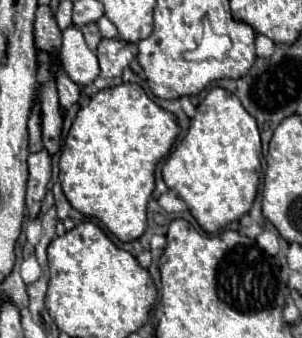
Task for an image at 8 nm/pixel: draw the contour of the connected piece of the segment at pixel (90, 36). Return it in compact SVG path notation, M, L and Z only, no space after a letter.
M92 22L92 24L86 24L86 26L82 26L80 28L80 32L84 34L84 38L86 38L86 44L88 44L88 48L94 52L96 50L96 46L98 46L98 42L102 40L102 36L100 36L100 30L98 30L98 26Z

